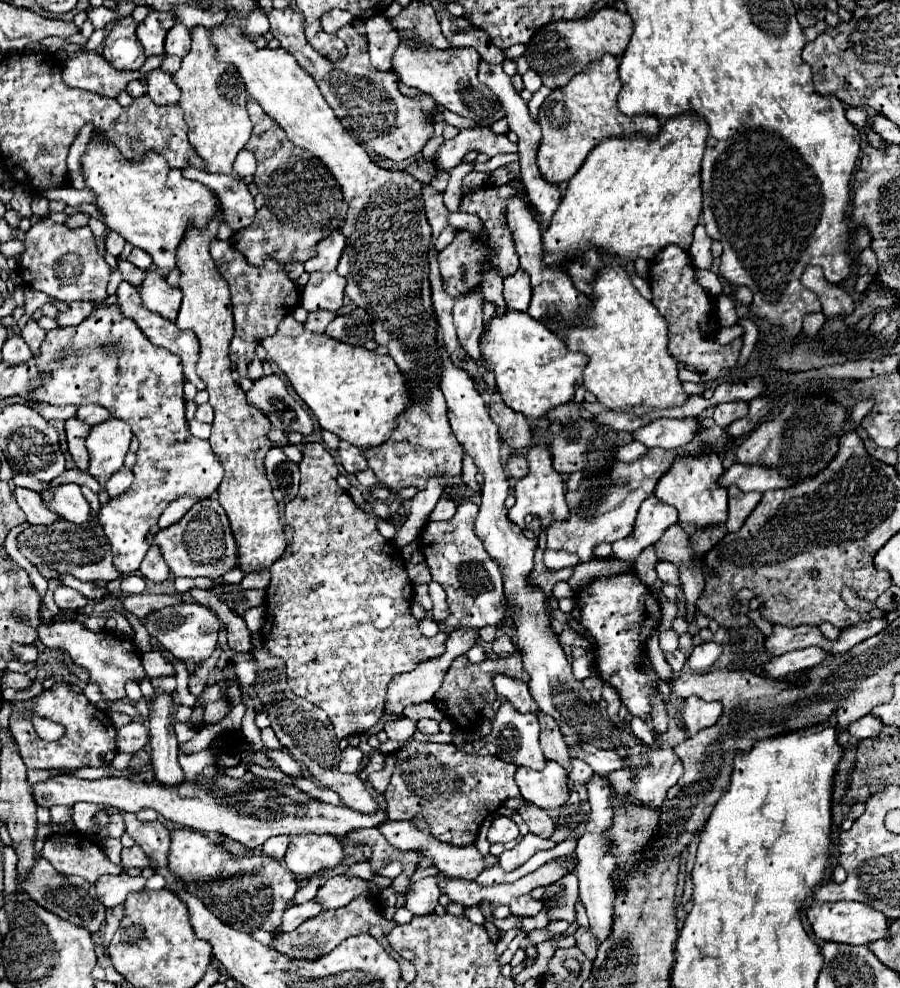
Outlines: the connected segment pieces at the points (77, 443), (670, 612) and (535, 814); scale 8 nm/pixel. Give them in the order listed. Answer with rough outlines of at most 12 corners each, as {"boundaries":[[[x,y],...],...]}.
{"boundaries":[[[66,421],[66,443],[76,467],[88,471],[86,437],[90,425]],[[658,591],[662,611],[658,629],[670,629],[678,611],[678,601],[666,599]],[[534,805],[518,807],[530,833],[548,839],[554,819]]]}

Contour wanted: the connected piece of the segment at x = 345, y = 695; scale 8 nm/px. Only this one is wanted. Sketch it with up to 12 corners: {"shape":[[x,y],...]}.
{"shape":[[302,445],[264,643],[338,739],[428,659],[402,551]]}

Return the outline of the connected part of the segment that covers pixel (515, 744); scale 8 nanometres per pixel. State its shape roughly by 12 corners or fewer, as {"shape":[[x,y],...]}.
{"shape":[[506,701],[488,741],[504,763],[540,771],[538,717]]}

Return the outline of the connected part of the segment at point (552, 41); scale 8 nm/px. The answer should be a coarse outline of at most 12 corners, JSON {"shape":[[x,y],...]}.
{"shape":[[630,15],[548,23],[526,57],[548,89],[566,87],[604,53],[620,57]]}

